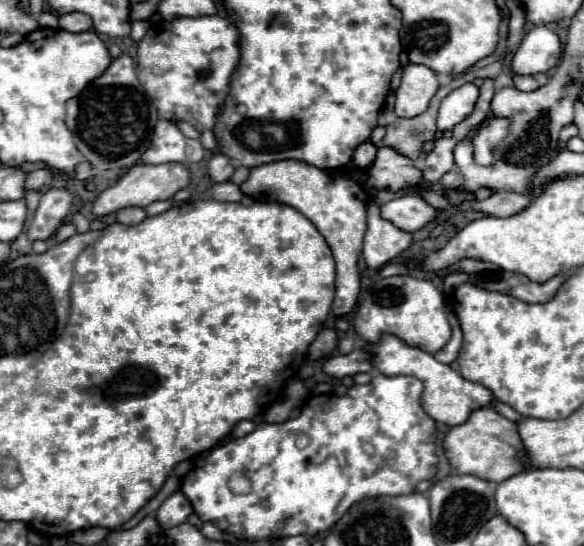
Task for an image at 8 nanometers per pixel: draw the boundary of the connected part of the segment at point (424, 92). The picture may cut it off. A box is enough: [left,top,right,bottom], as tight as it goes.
[394,63,438,117]

